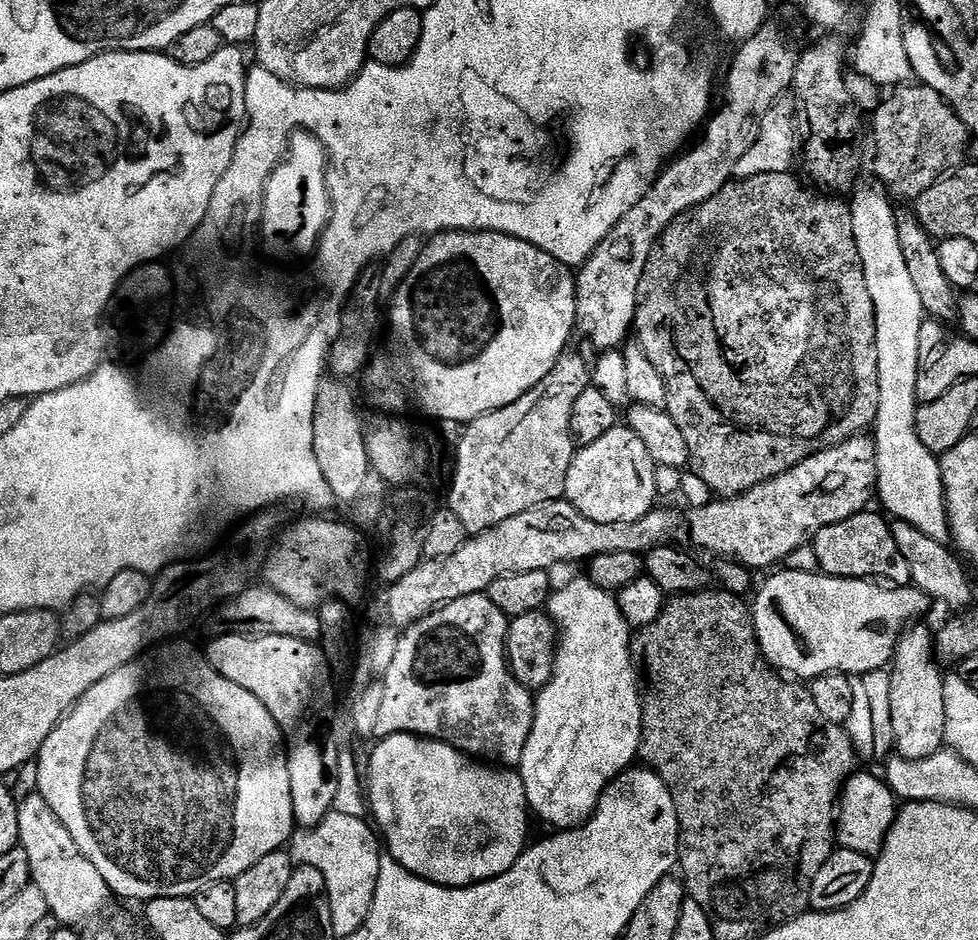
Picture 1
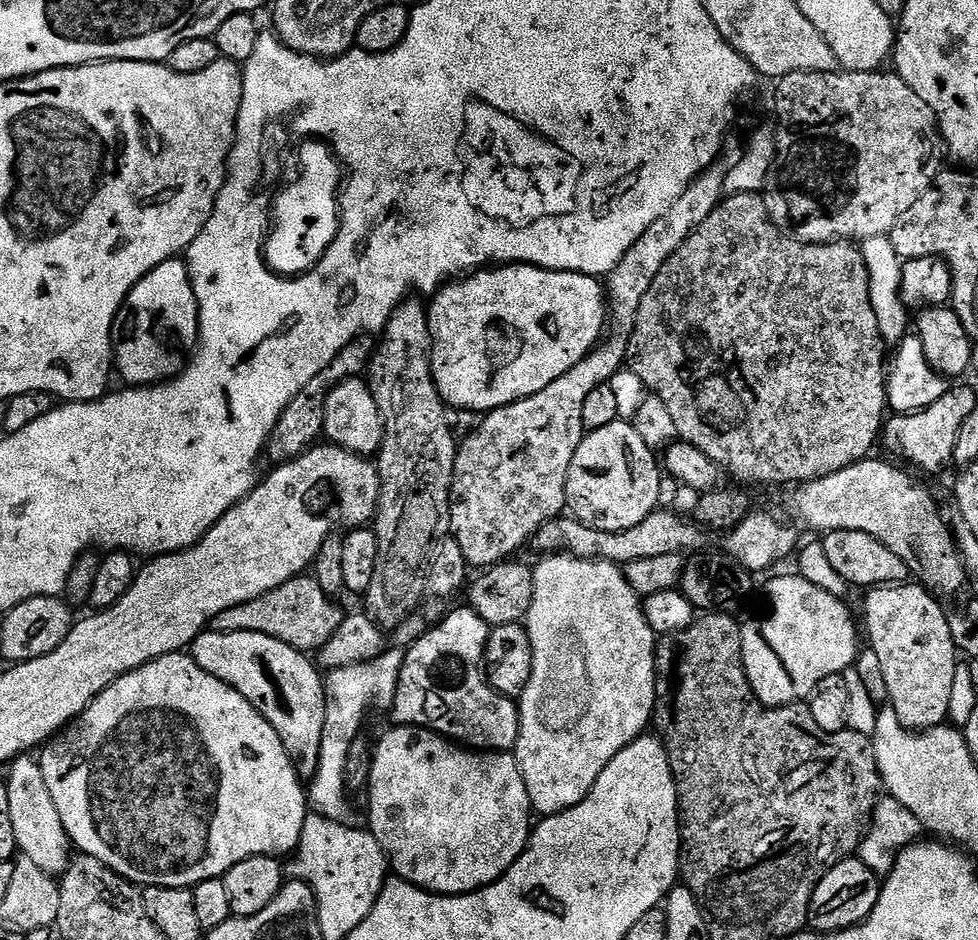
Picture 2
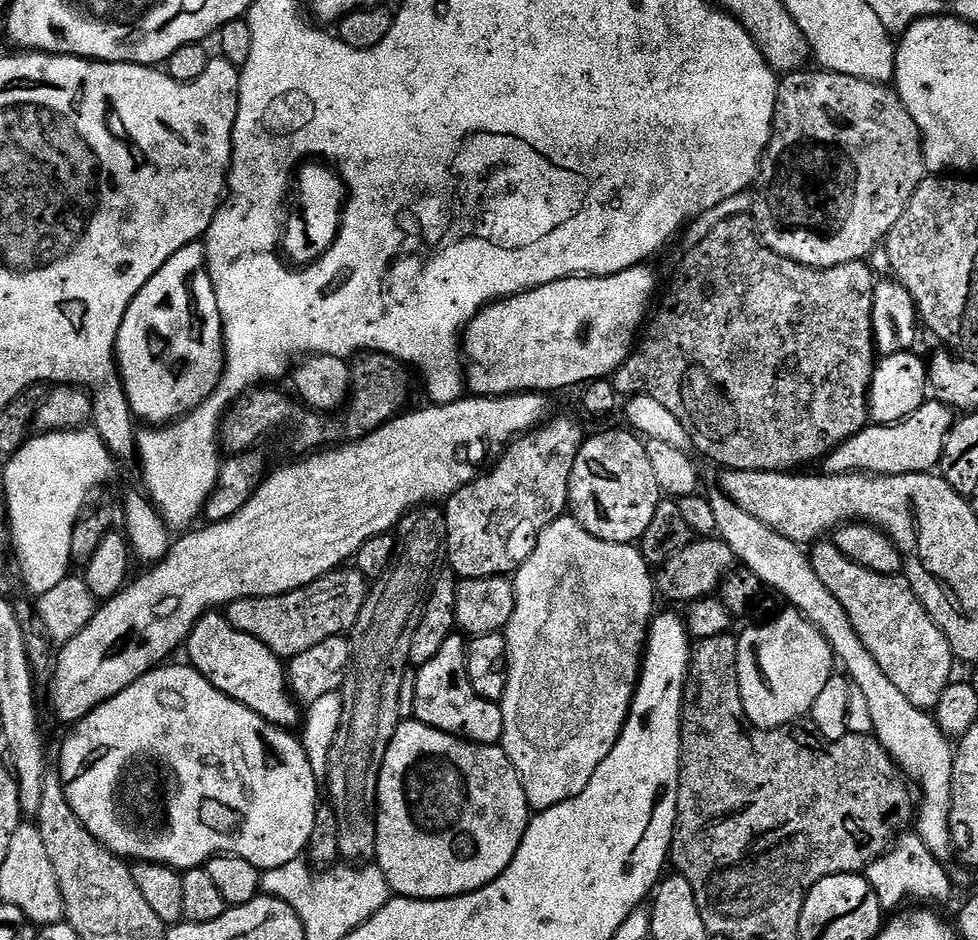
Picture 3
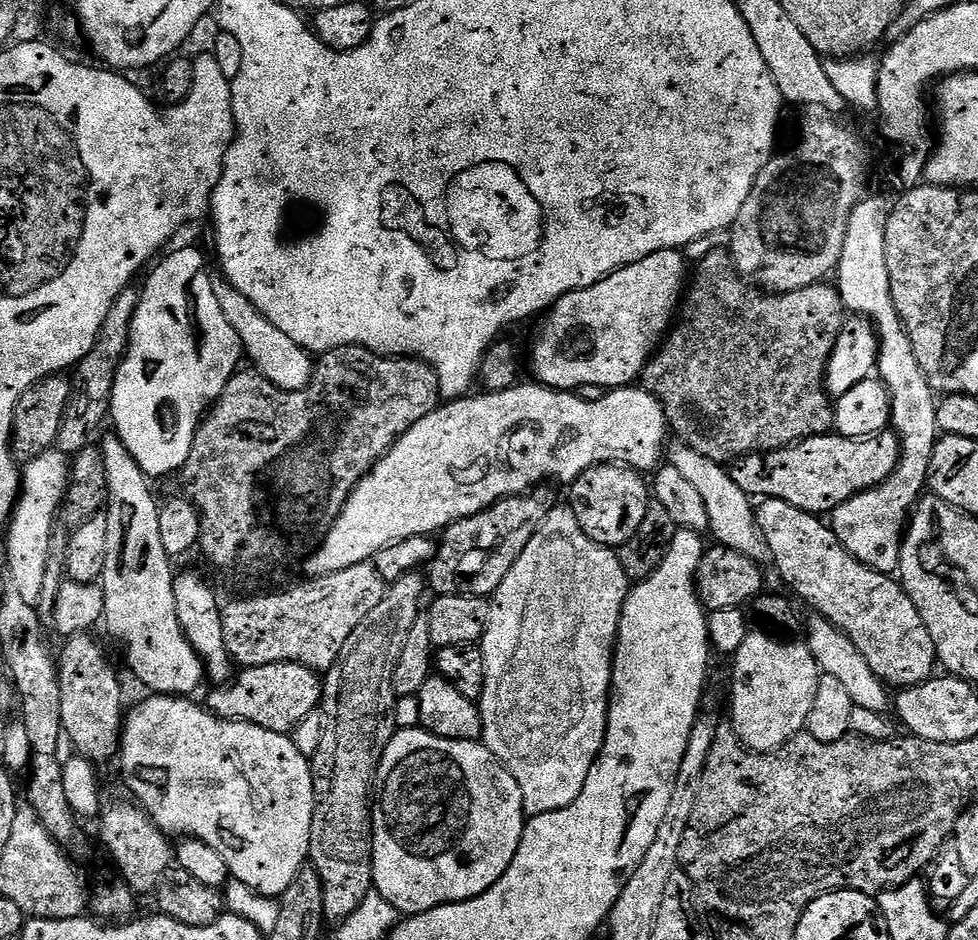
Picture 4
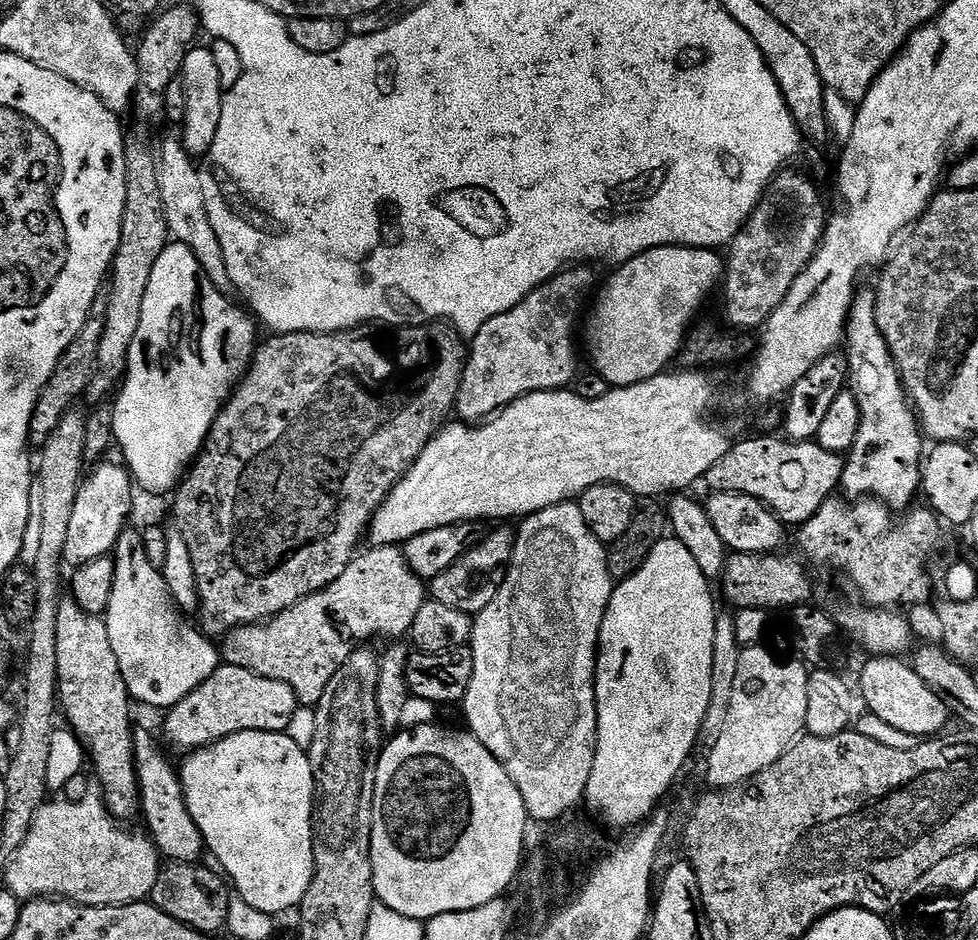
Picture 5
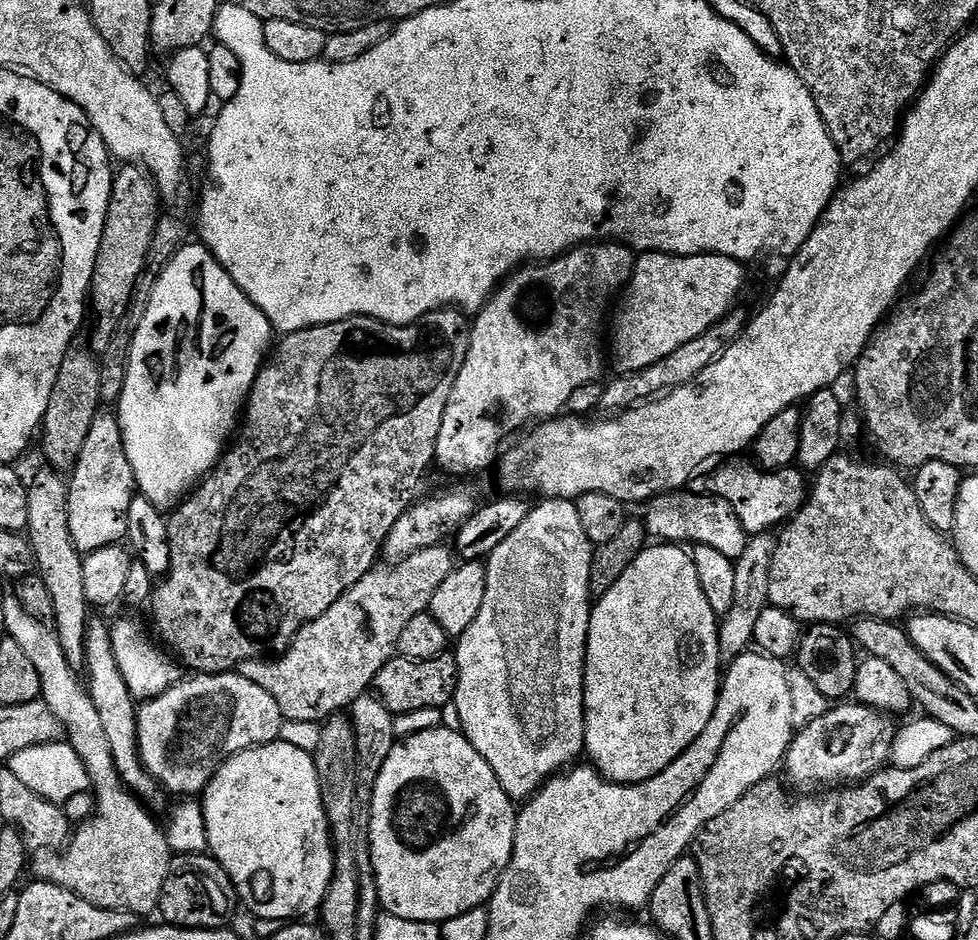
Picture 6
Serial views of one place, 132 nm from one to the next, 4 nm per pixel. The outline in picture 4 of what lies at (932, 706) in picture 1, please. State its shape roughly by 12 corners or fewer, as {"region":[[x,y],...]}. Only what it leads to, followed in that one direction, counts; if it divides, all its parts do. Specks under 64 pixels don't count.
{"region":[[815,512],[755,514],[785,582],[896,690],[932,679],[930,630]]}

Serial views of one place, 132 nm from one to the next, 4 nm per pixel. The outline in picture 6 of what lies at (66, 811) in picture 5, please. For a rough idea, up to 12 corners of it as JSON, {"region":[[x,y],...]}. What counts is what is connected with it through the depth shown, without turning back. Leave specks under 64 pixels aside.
{"region":[[4,600],[4,628],[82,758],[95,815],[35,879],[140,918],[174,859],[125,788],[56,629]]}

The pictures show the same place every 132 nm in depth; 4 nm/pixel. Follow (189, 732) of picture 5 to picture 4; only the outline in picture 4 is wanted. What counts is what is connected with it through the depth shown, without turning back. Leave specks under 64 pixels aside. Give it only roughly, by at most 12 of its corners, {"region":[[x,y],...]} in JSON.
{"region":[[305,664],[244,668],[209,712],[291,734],[321,707]]}

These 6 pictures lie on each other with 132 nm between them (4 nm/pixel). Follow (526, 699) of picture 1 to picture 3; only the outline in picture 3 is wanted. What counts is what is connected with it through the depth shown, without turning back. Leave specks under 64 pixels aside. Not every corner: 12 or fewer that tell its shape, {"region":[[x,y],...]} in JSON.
{"region":[[453,634],[417,667],[411,711],[474,744],[500,744],[499,703],[468,681]]}

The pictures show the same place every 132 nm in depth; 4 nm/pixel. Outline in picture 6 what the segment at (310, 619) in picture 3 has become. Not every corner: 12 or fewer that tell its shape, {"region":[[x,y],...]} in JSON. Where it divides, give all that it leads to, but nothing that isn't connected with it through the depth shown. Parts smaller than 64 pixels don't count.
{"region":[[436,544],[373,568],[240,675],[320,724],[375,685],[457,571]]}

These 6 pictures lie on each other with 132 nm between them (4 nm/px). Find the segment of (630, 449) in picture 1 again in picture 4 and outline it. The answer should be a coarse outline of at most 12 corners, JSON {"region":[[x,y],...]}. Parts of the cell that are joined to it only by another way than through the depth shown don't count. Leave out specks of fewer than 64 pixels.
{"region":[[598,464],[570,485],[578,526],[619,549],[642,526],[650,484]]}

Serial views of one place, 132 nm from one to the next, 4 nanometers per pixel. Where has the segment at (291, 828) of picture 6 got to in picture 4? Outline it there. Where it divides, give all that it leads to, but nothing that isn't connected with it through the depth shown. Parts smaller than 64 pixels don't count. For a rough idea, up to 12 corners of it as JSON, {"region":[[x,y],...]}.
{"region":[[152,694],[118,765],[169,837],[279,898],[316,795],[291,735]]}

